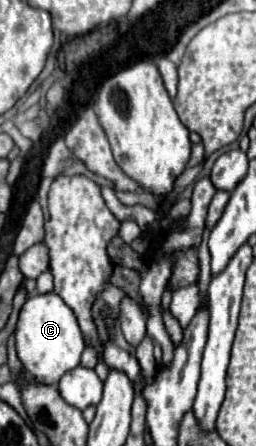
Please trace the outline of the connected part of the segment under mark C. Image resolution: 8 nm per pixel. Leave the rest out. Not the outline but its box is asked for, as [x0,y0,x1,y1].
[16,294,84,384]

